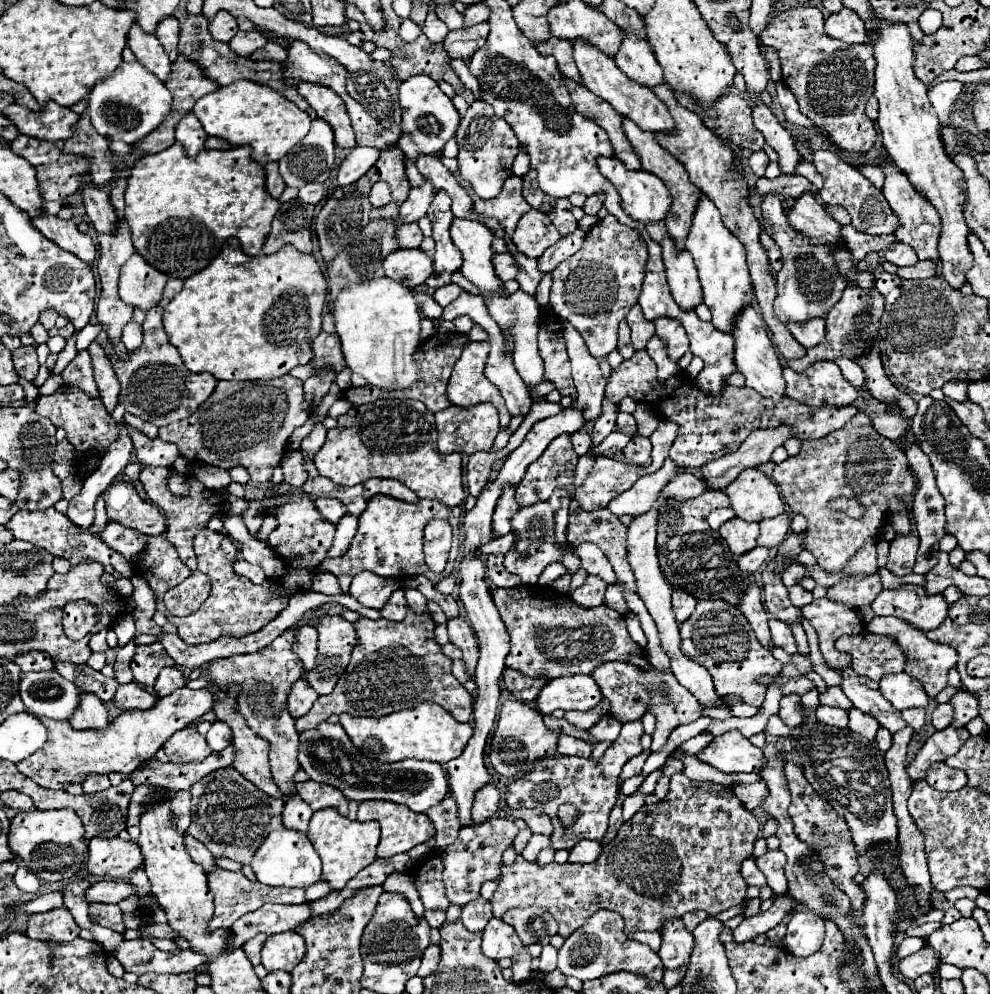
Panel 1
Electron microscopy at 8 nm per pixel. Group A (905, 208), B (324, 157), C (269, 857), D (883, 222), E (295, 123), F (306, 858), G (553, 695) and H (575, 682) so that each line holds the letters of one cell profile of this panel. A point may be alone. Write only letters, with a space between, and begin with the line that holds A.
A
B
C F
D
E
G H

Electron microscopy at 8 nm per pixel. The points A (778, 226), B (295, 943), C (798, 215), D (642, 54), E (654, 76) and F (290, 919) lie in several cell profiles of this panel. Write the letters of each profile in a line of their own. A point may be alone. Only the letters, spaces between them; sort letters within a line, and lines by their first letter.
A
B
C
D E
F

